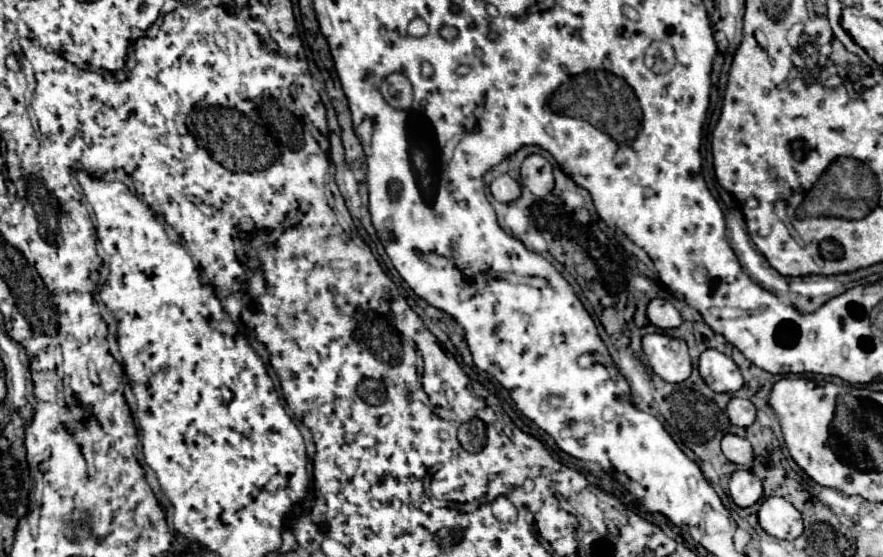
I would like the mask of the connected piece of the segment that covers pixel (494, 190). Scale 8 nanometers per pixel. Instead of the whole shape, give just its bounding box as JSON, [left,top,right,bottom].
[491,174,521,202]

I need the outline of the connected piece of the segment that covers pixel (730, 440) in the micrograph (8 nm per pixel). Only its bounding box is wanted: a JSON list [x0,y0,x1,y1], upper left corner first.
[721,434,753,464]

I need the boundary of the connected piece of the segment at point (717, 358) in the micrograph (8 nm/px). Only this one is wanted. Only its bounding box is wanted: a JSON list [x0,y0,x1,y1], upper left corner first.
[699,350,743,392]

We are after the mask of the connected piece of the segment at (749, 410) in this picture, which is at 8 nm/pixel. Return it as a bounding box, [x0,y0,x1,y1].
[727,398,755,426]

